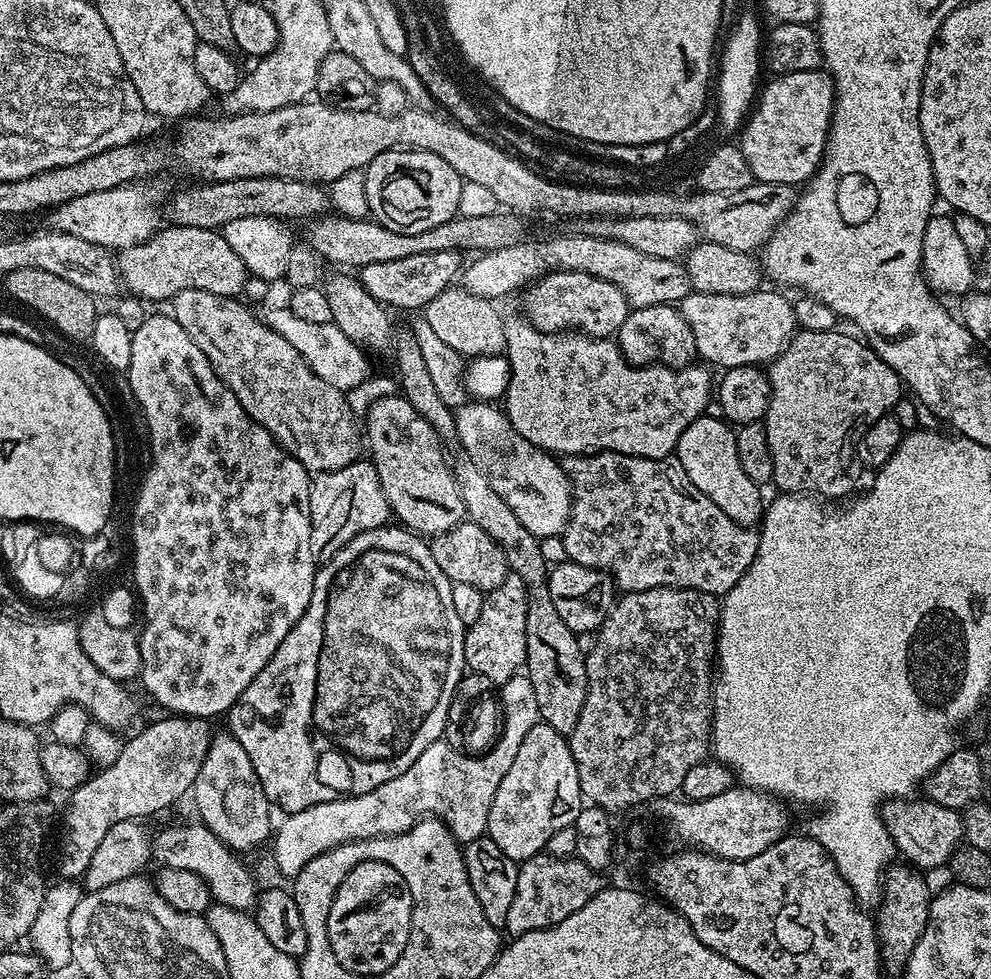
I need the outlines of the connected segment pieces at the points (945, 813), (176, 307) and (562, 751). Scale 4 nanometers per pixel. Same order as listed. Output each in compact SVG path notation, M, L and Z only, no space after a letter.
M897 798L884 801L880 816L890 834L895 851L917 869L940 868L949 863L964 840L963 815L957 809L938 805L927 798Z
M191 288L179 291L172 298L170 312L186 334L196 341L202 354L206 354L210 366L236 395L249 418L263 426L290 455L298 458L309 474L342 470L342 466L353 464L362 452L362 432L356 429L356 420L348 405L349 397L330 386L330 382L322 382L322 378L310 370L302 354L298 354L298 350L294 350L286 338L282 338L261 317L255 317L245 306L248 307L237 297Z
M541 722L526 734L522 746L518 746L518 755L510 770L506 770L498 794L494 794L486 835L506 858L523 862L541 855L558 830L573 827L581 807L578 766L565 733L555 732L549 724Z

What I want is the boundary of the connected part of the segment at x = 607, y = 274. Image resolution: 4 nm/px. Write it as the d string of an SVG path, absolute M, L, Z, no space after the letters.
M579 234L556 236L550 240L529 240L477 255L473 259L476 261L469 268L467 265L463 269L462 287L478 298L496 302L499 301L499 296L514 291L524 283L527 285L535 282L550 272L581 272L594 274L596 278L602 278L606 282L614 282L614 286L622 290L632 308L659 304L676 306L693 291L688 272L680 260L650 258L650 254L642 254L642 250L622 246L622 242Z

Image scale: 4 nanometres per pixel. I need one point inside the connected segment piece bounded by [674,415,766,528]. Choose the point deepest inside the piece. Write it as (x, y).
(707, 450)

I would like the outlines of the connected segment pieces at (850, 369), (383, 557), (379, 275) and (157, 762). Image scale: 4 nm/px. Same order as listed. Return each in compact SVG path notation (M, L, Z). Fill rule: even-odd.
M797 331L784 351L767 365L772 397L762 423L770 442L770 458L774 458L772 480L780 487L777 489L781 493L811 494L817 498L851 497L867 492L876 480L876 472L859 455L844 456L844 451L859 442L868 427L878 422L878 418L889 415L902 399L902 381L900 375L886 366L886 362L882 362L882 358L878 358L878 354L863 339L855 340L840 331Z
M403 526L392 527L375 528L358 534L350 542L346 542L346 546L339 548L329 560L319 565L314 582L314 594L310 594L310 606L306 606L306 614L298 618L290 634L286 634L282 646L278 646L274 658L270 658L270 662L261 670L258 678L254 678L254 682L250 682L246 690L242 690L234 706L226 713L227 731L240 743L242 750L246 750L254 766L254 774L258 774L258 782L262 782L266 798L277 809L280 807L281 813L306 810L306 806L338 800L342 796L366 794L374 790L374 786L382 786L382 782L390 782L390 778L398 778L398 774L410 770L410 766L414 766L414 758L418 758L418 754L422 754L426 746L443 737L454 690L466 671L466 625L454 610L453 583L446 578L446 574L442 574L438 562L434 562L431 547L417 533L410 532Z
M434 250L434 254L410 254L410 258L394 258L390 262L374 262L370 266L359 269L358 279L360 284L370 294L370 298L389 309L417 308L423 310L427 304L444 288L453 283L452 280L461 275L461 253L450 250Z
M168 714L163 718L165 720L156 720L153 724L146 725L137 736L125 739L120 745L118 758L114 758L110 767L99 769L67 797L68 809L65 812L63 809L62 812L64 833L60 836L60 872L64 875L61 877L83 877L94 858L94 850L102 846L102 838L106 838L106 830L110 830L110 826L118 826L118 822L127 820L140 820L144 816L156 816L191 793L192 784L196 781L198 770L202 770L202 762L208 753L213 729L208 729L207 719L195 716Z

